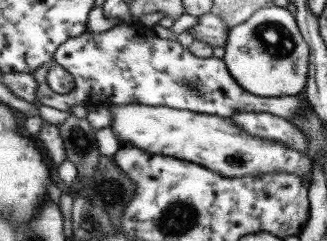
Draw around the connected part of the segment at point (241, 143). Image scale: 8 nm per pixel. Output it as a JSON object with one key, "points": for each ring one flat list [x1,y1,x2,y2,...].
{"points":[[163,106,107,107,112,113,110,132,116,136,117,145,131,143,136,149,148,151,152,155,164,155,180,159,200,167,205,167,222,177,242,177,280,171,294,174,300,179,308,179,311,170,310,159,296,149,286,147,278,141,251,136,238,129,230,119,216,115,193,113]]}

